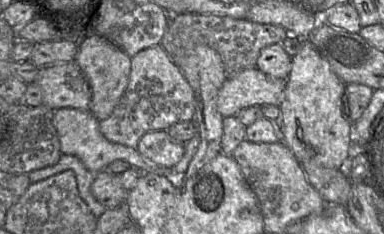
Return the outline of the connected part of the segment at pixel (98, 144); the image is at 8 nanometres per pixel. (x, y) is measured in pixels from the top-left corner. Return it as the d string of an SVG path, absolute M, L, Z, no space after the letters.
M60 108L54 113L54 126L60 140L62 154L78 157L86 168L94 174L107 171L107 167L116 160L127 161L131 167L143 174L155 173L172 177L172 170L161 167L142 156L137 149L107 140L99 129L99 120L90 110L76 108Z

